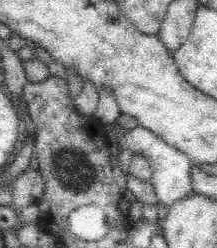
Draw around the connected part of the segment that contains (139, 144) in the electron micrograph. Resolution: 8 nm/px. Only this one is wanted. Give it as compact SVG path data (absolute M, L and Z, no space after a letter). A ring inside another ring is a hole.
M137 126L133 130L128 130L120 140L120 152L123 148L131 148L134 153L142 154L151 165L151 180L149 181L157 195L158 204L163 204L170 209L173 202L189 196L192 192L191 182L191 159L173 146L169 146L161 140L154 132L147 128Z

